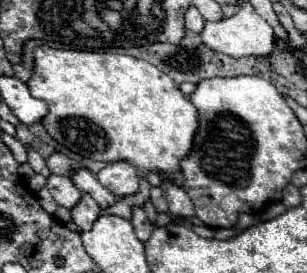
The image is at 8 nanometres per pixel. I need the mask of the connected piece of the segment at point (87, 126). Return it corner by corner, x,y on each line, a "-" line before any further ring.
38,46
34,50
34,70
28,80
28,90
34,98
48,104
48,114
42,118
44,130
64,148
90,160
128,160
142,172
174,174
180,170
180,160
190,152
192,138
198,130
198,112
178,90
176,82
156,66
134,56

